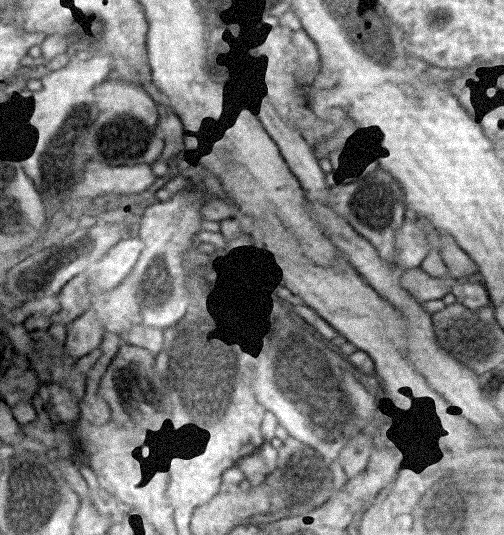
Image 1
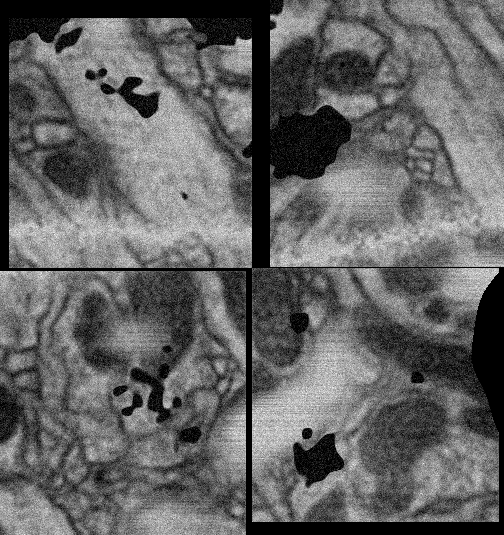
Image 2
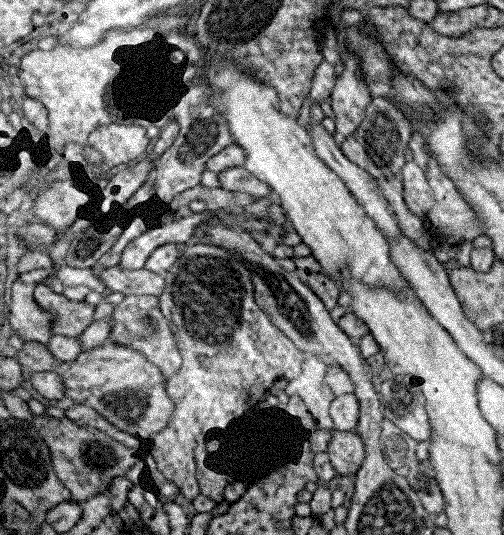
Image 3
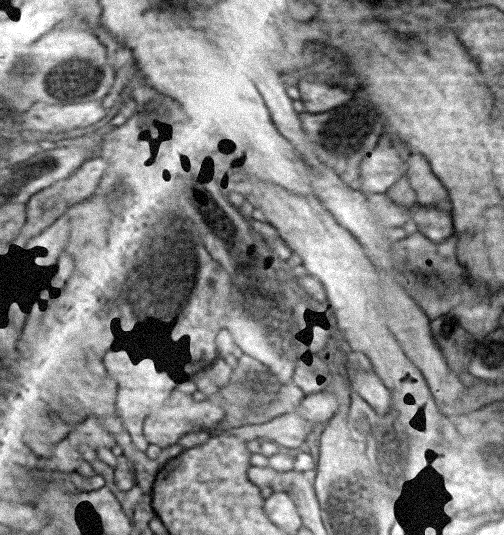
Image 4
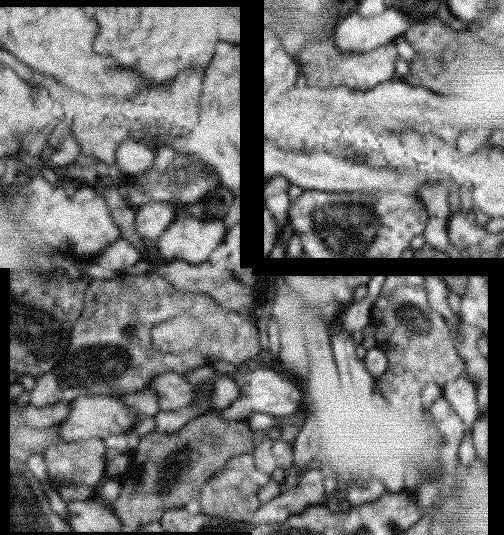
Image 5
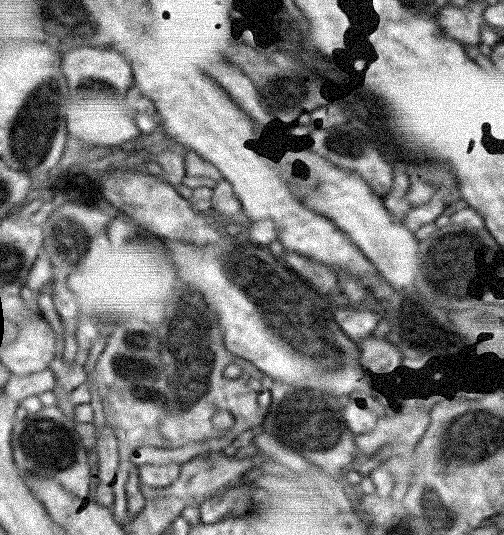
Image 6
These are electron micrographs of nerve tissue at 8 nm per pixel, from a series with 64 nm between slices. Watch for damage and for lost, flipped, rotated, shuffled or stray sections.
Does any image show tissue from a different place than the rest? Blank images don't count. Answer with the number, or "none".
5

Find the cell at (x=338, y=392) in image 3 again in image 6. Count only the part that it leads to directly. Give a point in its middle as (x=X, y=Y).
(x=358, y=324)

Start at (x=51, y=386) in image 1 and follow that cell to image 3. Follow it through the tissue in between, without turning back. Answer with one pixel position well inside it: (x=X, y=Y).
(x=66, y=349)

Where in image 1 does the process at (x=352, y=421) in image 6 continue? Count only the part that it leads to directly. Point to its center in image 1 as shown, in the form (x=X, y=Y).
(x=354, y=457)

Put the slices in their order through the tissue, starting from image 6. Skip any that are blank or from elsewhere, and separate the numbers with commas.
6, 2, 1, 4, 3

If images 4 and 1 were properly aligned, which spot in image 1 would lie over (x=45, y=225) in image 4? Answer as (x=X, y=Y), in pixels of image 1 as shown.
(x=81, y=310)

